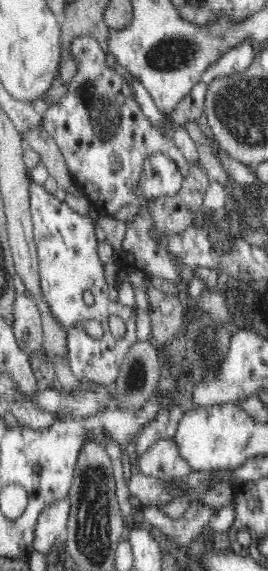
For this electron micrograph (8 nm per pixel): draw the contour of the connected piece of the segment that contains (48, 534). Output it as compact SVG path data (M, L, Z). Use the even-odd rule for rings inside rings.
M68 498L59 499L44 507L38 515L33 539L33 549L43 555L49 554L51 545L65 535L68 524L70 503Z

